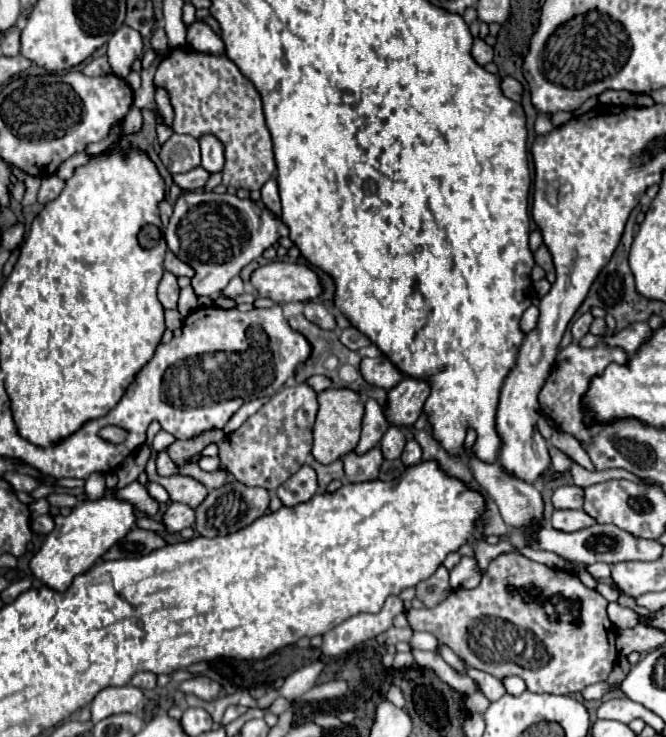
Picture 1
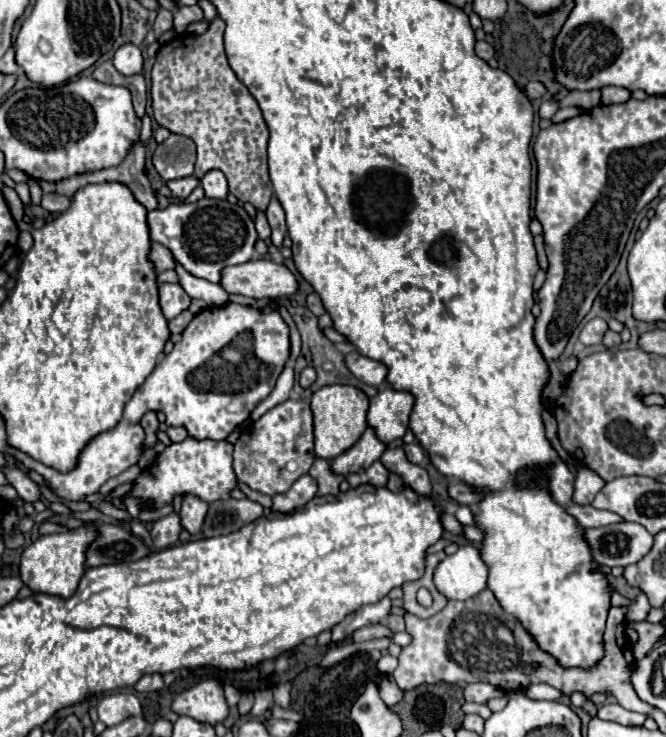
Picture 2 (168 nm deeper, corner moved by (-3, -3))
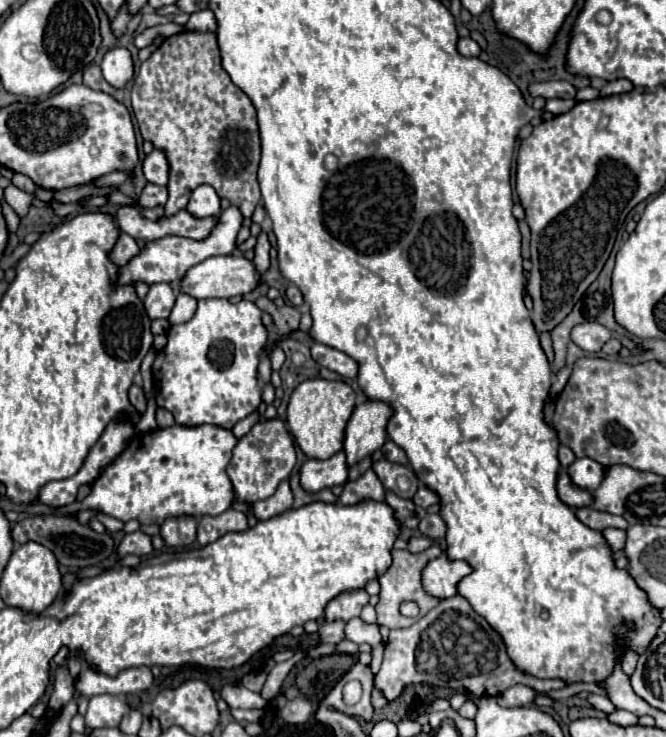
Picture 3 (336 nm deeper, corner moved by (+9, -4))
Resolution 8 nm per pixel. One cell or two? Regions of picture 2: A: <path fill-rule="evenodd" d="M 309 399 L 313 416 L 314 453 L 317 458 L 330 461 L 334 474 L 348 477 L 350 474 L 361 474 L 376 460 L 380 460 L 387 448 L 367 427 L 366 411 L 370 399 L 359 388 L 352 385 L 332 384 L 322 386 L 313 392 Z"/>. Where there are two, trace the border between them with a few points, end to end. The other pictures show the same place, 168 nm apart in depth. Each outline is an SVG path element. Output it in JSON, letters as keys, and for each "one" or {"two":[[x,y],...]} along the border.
{"A":{"two":[[367,427],[353,445],[331,461]]}}

